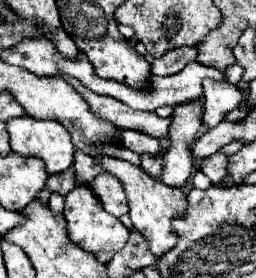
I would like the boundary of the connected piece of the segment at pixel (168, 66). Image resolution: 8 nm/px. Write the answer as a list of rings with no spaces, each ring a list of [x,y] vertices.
[[[185,46],[185,48],[175,48],[167,50],[161,58],[155,58],[151,64],[151,70],[155,76],[171,76],[179,74],[189,62],[197,58],[197,48],[195,46]]]

